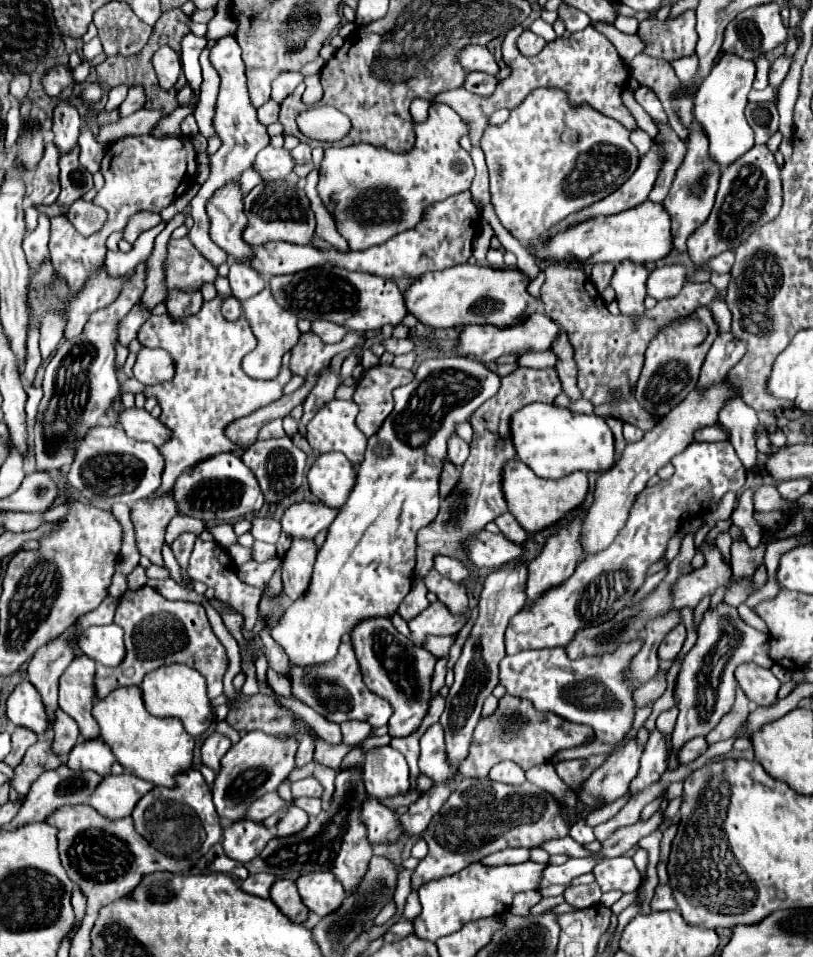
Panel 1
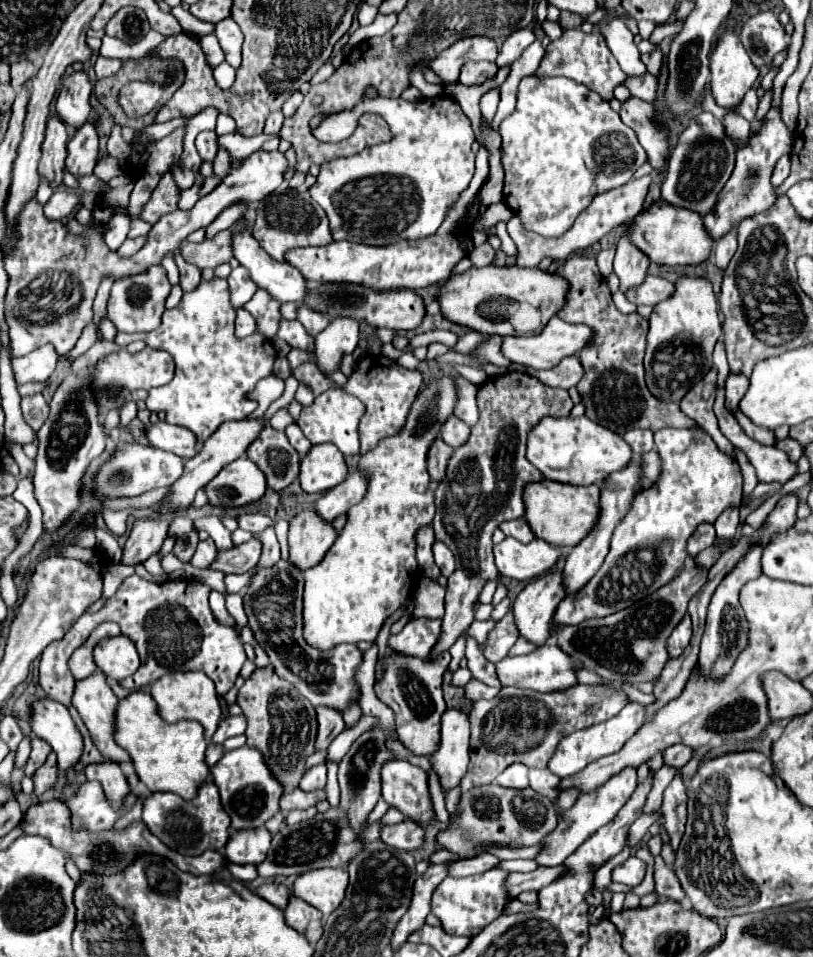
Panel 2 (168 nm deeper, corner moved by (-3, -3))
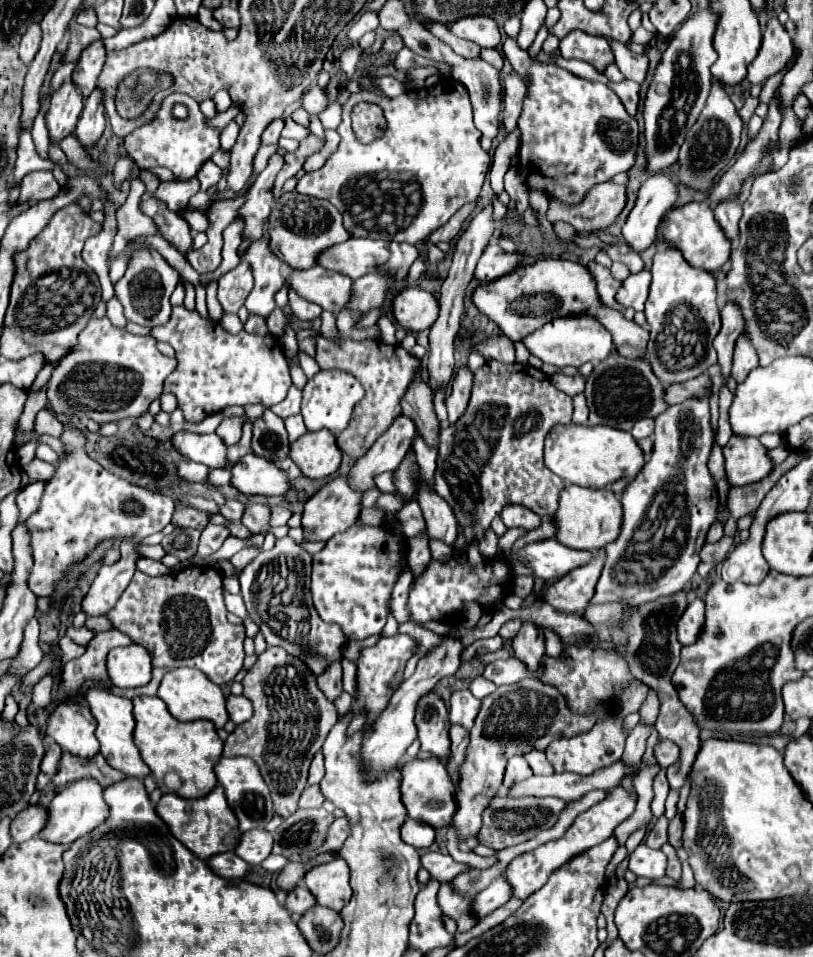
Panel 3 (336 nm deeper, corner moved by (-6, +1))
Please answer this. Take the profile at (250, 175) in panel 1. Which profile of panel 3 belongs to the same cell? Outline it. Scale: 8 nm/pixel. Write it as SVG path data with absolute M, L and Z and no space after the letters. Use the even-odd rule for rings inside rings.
M189 214L187 222L189 222L191 230L195 230L195 232L207 232L207 228L209 228L209 220L207 220L205 214L203 214L203 216L199 216L199 214Z

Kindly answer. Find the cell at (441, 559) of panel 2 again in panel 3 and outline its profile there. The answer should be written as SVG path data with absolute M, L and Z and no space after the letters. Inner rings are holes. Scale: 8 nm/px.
M421 482L421 490L417 490L415 500L423 510L429 538L441 540L453 548L457 540L457 520L453 518L449 504L441 496L437 496L433 490L429 490L425 482Z

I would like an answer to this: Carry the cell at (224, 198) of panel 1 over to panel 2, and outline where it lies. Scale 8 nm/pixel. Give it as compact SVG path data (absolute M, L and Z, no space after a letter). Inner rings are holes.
M244 230L244 232L238 232L234 236L234 258L244 266L248 268L250 272L250 278L264 290L268 290L278 302L294 302L294 304L302 304L306 294L310 292L310 286L308 282L302 278L300 270L294 268L292 264L286 264L286 262L278 262L274 258L270 258L262 248L260 244L254 240L252 232L250 230Z

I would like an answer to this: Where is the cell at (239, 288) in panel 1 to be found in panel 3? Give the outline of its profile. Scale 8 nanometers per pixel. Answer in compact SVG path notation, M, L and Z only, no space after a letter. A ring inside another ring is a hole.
M241 260L237 268L219 280L219 294L217 294L223 310L231 314L239 312L245 298L249 296L249 290L253 290L253 272L249 262Z

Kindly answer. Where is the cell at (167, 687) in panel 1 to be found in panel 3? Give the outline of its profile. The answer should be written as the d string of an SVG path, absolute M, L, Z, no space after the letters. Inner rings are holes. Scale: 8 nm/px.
M175 668L169 670L159 686L159 698L167 704L169 712L183 722L189 720L211 720L215 724L215 728L223 728L227 718L227 710L225 710L225 696L221 692L221 688L217 684L213 684L201 670L197 668Z

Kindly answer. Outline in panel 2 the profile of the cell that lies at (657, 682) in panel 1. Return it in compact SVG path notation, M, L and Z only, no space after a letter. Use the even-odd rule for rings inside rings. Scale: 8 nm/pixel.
M632 702L632 704L626 704L626 706L620 710L618 716L614 716L614 718L602 722L602 724L594 724L594 726L590 726L590 728L586 728L586 730L578 730L578 732L574 732L574 734L562 738L562 742L558 744L558 750L554 752L554 756L552 756L550 762L548 762L548 768L550 768L556 776L560 776L560 778L570 776L570 774L576 774L578 770L582 770L582 768L588 766L590 762L594 762L594 760L598 760L598 758L602 758L602 756L608 756L608 754L618 752L618 750L626 744L626 740L630 740L630 738L636 734L636 730L644 724L644 718L646 718L644 706L634 704L634 702Z

